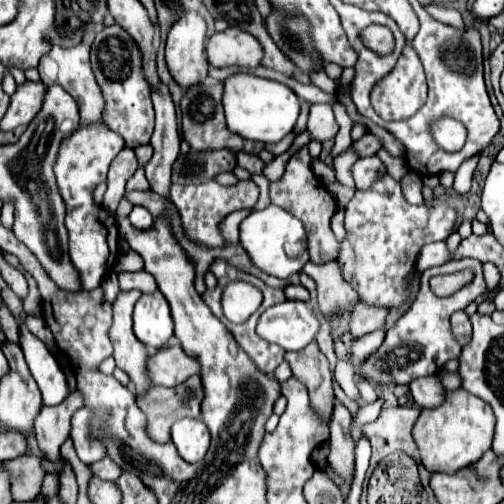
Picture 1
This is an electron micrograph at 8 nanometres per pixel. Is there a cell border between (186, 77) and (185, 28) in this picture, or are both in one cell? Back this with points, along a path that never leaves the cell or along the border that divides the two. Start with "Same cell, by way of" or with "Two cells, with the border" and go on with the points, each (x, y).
Same cell, by way of (187, 53)

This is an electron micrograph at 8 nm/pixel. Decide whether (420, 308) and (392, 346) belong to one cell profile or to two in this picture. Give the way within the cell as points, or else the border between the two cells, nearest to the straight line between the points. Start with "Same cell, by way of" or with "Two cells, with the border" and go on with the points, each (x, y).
Same cell, by way of (393, 336)

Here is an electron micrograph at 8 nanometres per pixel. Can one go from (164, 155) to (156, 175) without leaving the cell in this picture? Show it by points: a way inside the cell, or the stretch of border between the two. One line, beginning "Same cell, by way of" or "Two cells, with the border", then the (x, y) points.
Same cell, by way of (162, 171)

